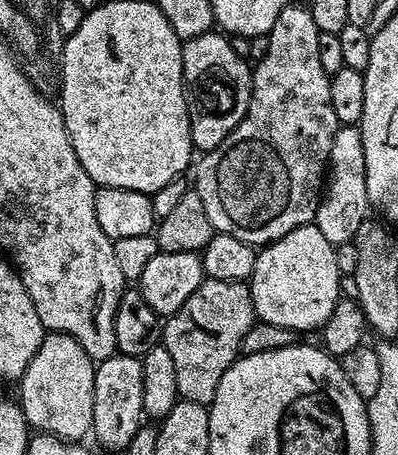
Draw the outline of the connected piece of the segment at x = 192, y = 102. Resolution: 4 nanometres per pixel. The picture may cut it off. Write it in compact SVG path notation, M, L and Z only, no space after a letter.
M208 32L187 39L181 51L193 149L197 152L214 150L223 144L223 140L227 140L227 136L231 136L247 112L253 87L253 71L250 63L241 58L239 52L235 52L232 41L221 32Z

